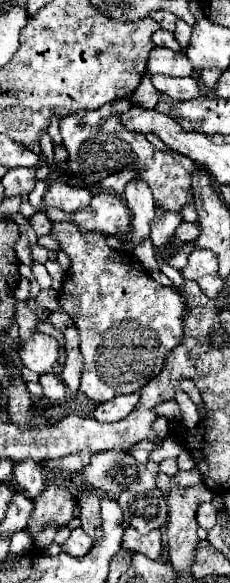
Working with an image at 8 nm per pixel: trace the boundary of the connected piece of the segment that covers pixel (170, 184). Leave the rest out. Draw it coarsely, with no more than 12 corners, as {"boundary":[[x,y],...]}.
{"boundary":[[129,100],[61,120],[69,170],[87,184],[129,164],[155,204],[193,202],[205,166],[125,128]]}

